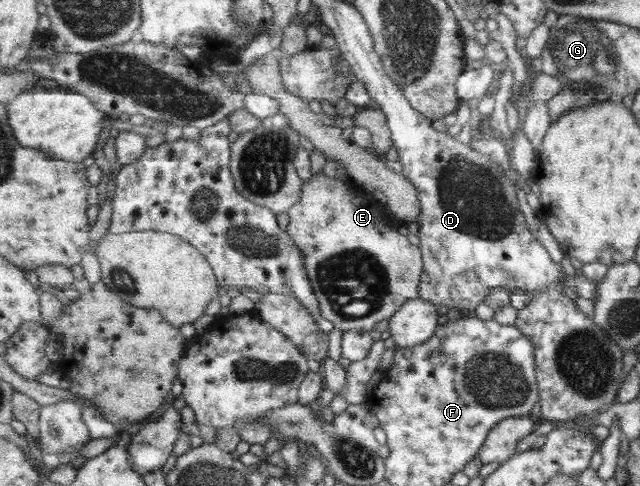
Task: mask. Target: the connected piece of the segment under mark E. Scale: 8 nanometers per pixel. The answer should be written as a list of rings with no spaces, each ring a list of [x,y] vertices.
[[[325,173],[313,174],[313,178],[309,182],[305,182],[302,189],[301,201],[295,204],[288,211],[289,224],[287,226],[287,232],[298,244],[299,249],[303,251],[303,255],[306,256],[306,270],[313,284],[315,293],[318,295],[320,306],[322,307],[322,314],[325,318],[329,319],[337,328],[341,331],[365,331],[375,334],[377,323],[383,321],[383,319],[389,319],[393,317],[410,300],[419,298],[419,285],[421,285],[424,265],[423,265],[423,252],[422,248],[417,243],[409,241],[407,232],[401,227],[401,223],[398,219],[391,214],[388,205],[382,205],[371,192],[367,192],[365,188],[357,186],[351,177],[332,178]]]

